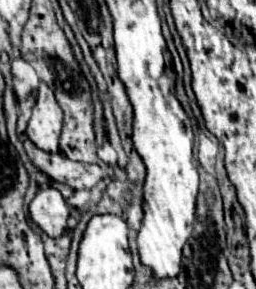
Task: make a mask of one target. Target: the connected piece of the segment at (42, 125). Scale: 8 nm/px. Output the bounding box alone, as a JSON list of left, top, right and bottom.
[26,83,62,153]

